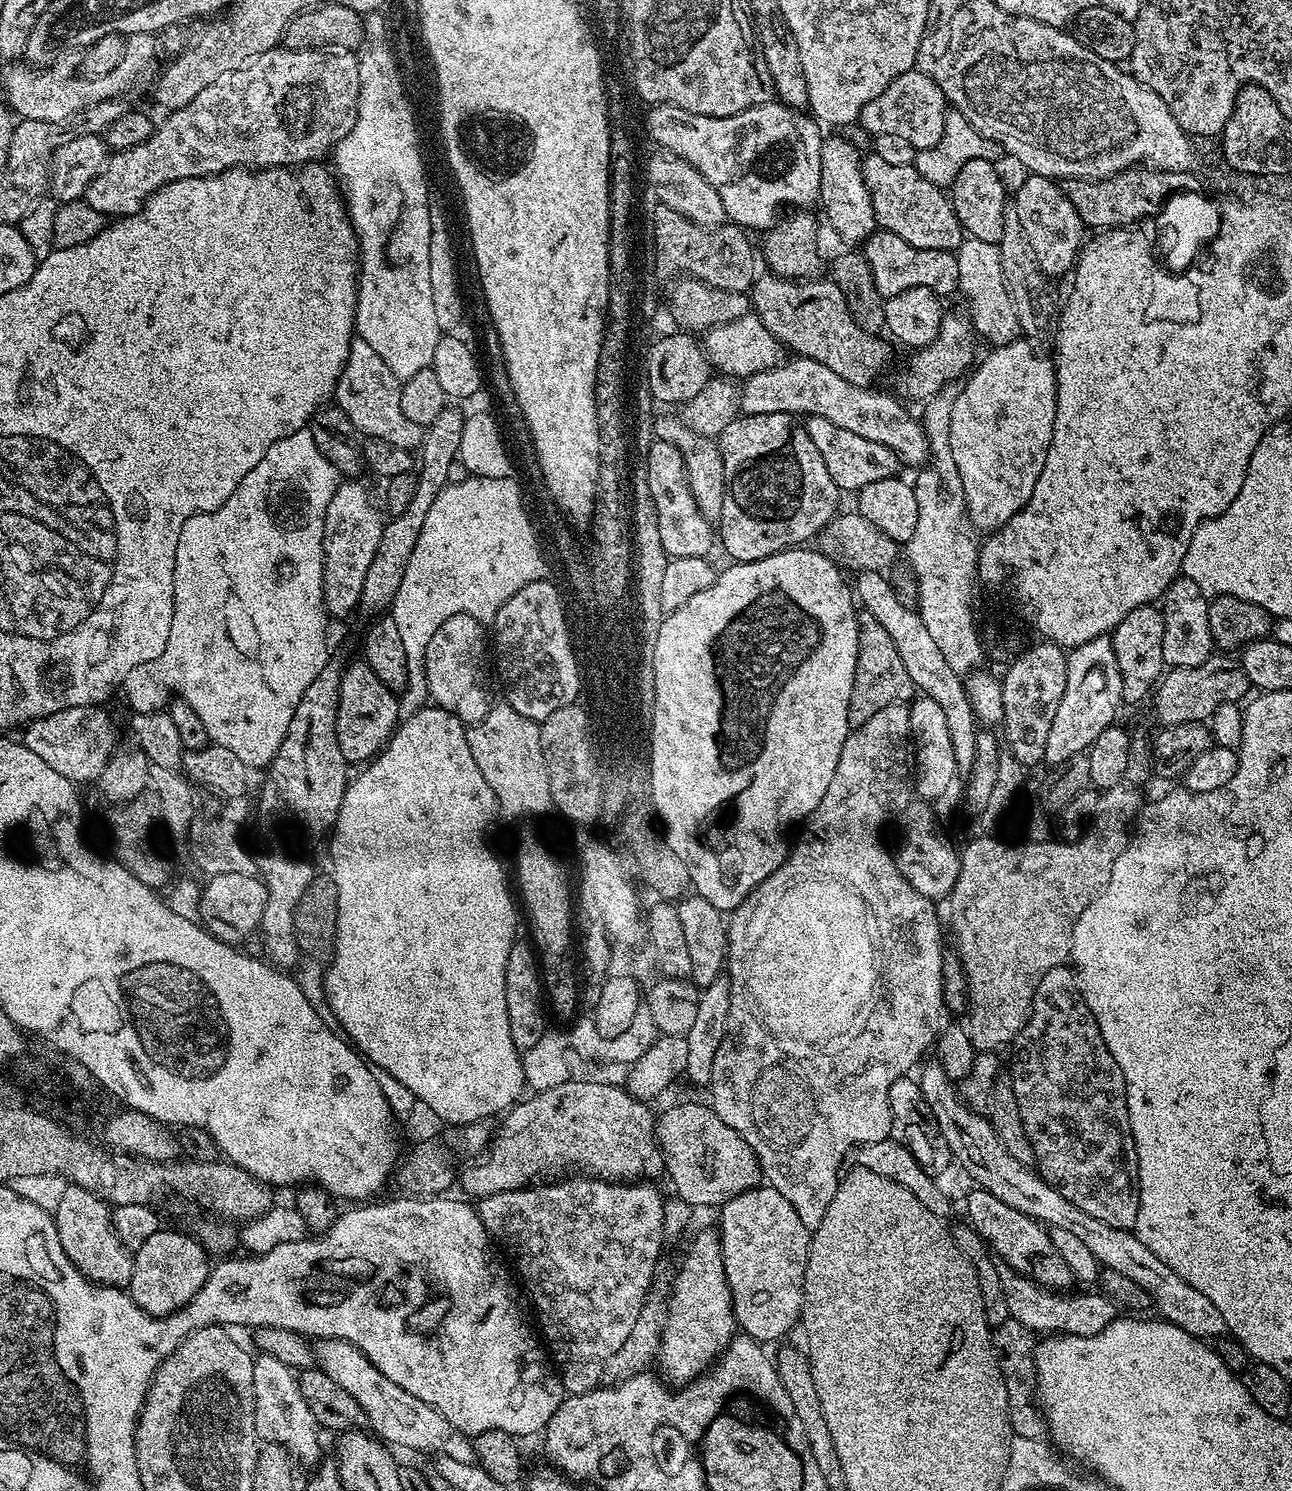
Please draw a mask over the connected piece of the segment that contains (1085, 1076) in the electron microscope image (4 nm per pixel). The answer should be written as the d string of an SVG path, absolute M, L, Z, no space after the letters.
M1067 963L1059 964L1057 968L1045 974L1042 982L1038 982L1028 1020L1022 1026L1020 1033L1016 1035L1010 1051L1013 1052L1012 1069L1010 1069L1012 1089L1018 1098L1024 1129L1034 1146L1035 1167L1040 1175L1044 1177L1044 1181L1047 1184L1054 1185L1062 1194L1062 1198L1066 1198L1066 1202L1074 1202L1074 1206L1078 1206L1078 1210L1086 1210L1086 1214L1091 1214L1093 1218L1098 1218L1102 1222L1110 1222L1110 1226L1118 1226L1129 1230L1135 1229L1136 1219L1138 1218L1138 1202L1140 1201L1140 1179L1138 1178L1138 1154L1130 1130L1126 1078L1122 1078L1122 1070L1118 1066L1118 1062L1114 1062L1114 1058L1098 1030L1098 1022L1086 1006L1081 985L1078 983L1077 973Z

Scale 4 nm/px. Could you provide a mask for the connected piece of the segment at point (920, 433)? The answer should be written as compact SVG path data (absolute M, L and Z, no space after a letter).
M805 356L791 359L785 359L775 368L768 368L743 381L739 389L739 411L745 417L786 412L793 418L826 418L826 422L834 422L834 426L842 430L850 430L862 438L870 438L870 442L886 446L903 463L905 460L908 464L920 466L927 461L928 443L924 427L915 415L911 416L900 405L903 403L895 395L875 392L872 386L854 386L854 382L846 382L846 378L834 374L834 370L822 366L822 362L814 362Z

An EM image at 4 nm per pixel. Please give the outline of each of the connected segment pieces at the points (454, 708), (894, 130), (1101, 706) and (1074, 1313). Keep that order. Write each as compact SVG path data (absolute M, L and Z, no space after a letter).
M466 614L446 618L426 646L424 665L431 703L453 712L465 726L482 722L490 707L488 692L484 689L484 648L486 652L485 625Z
M913 70L894 78L878 98L866 102L858 121L872 136L905 140L912 150L932 149L943 136L946 101L942 90L926 73Z
M1111 635L1090 638L1090 642L1082 642L1082 646L1071 649L1066 666L1066 690L1050 725L1043 763L1048 766L1061 764L1087 753L1094 738L1117 723L1119 708L1122 708L1122 674L1118 674L1118 658L1114 658Z
M1003 1262L997 1263L996 1269L998 1270L998 1282L1002 1282L1002 1294L1006 1294L1006 1310L1009 1317L1022 1322L1022 1326L1026 1326L1034 1333L1093 1336L1102 1334L1102 1330L1106 1330L1106 1326L1110 1326L1110 1322L1117 1319L1116 1303L1099 1290L1080 1290L1077 1296L1064 1296L1068 1294L1046 1288L1036 1283L1031 1276L1015 1272Z

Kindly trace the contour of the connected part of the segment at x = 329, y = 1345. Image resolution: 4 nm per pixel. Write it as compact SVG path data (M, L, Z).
M317 1339L314 1351L315 1363L327 1376L334 1378L342 1390L348 1391L358 1406L362 1406L368 1416L367 1425L385 1444L397 1449L409 1448L412 1452L436 1452L437 1457L454 1458L454 1462L476 1463L472 1440L462 1430L446 1422L446 1418L422 1402L422 1398L414 1398L414 1394L402 1390L402 1386L390 1382L390 1378L386 1378L386 1374L358 1350L358 1346L345 1340Z

